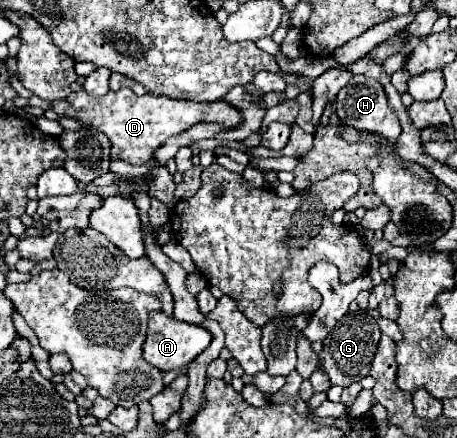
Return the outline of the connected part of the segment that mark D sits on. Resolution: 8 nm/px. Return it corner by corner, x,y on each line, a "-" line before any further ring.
122,88
118,92
108,92
106,96
92,98
90,94
72,92
66,102
76,110
76,122
82,122
86,130
100,130
110,140
110,158
122,160
126,164
146,164
154,148
158,148
168,136
180,134
198,122
224,122
226,126
238,126
242,114
228,106
226,102
188,102
172,100
164,96
144,94
136,96
132,90

